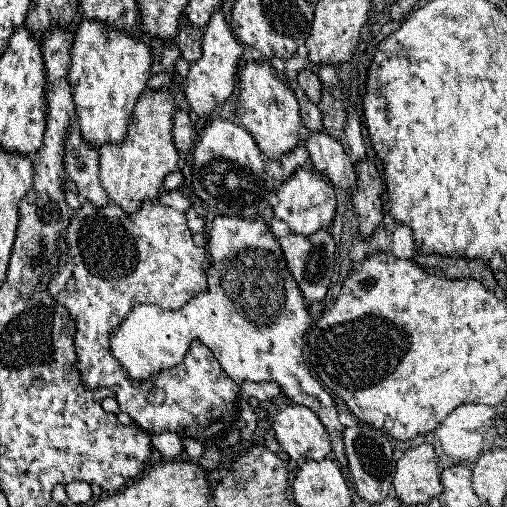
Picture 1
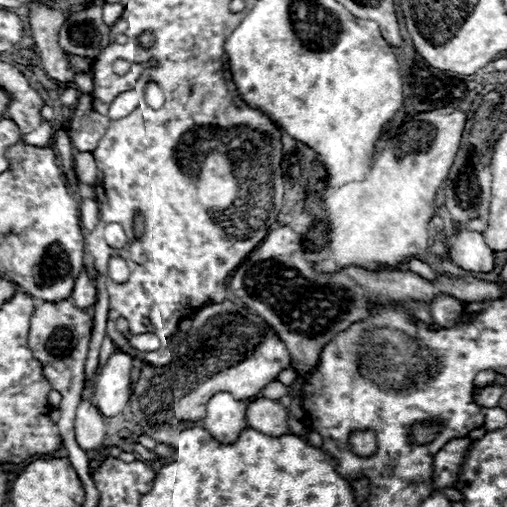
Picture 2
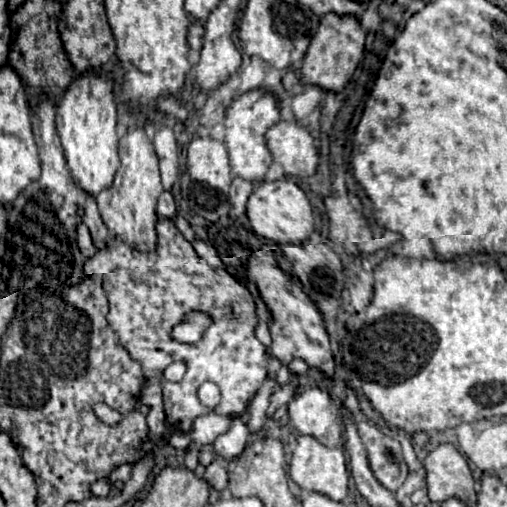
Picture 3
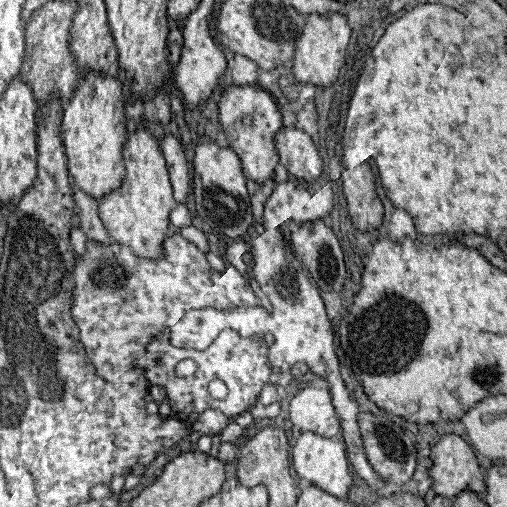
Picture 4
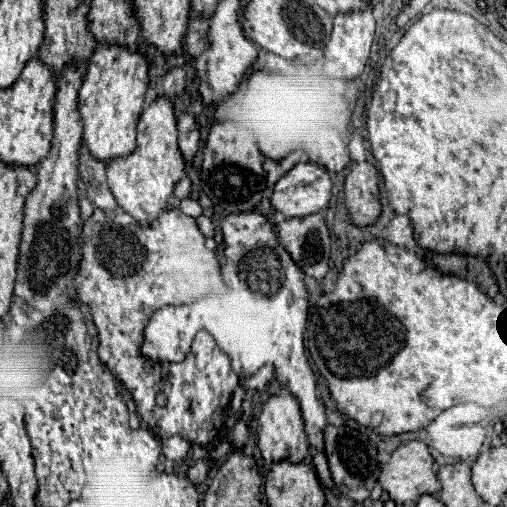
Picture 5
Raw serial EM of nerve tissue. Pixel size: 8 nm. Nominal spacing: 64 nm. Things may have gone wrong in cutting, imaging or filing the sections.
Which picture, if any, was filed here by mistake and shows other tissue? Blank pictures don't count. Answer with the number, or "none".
2

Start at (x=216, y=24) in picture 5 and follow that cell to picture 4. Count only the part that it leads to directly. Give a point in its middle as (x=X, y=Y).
(x=202, y=61)

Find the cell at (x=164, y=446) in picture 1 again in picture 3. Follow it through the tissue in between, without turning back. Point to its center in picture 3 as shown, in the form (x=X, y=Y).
(x=207, y=428)

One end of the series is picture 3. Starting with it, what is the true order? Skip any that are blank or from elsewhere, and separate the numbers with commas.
3, 4, 5, 1

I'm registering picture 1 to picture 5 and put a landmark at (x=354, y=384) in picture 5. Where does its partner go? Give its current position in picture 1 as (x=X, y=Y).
(x=367, y=394)

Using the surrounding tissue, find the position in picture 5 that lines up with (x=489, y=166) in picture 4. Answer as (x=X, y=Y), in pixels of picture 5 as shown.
(x=496, y=176)

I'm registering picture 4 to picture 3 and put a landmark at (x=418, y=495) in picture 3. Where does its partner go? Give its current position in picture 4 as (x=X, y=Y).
(x=427, y=487)

